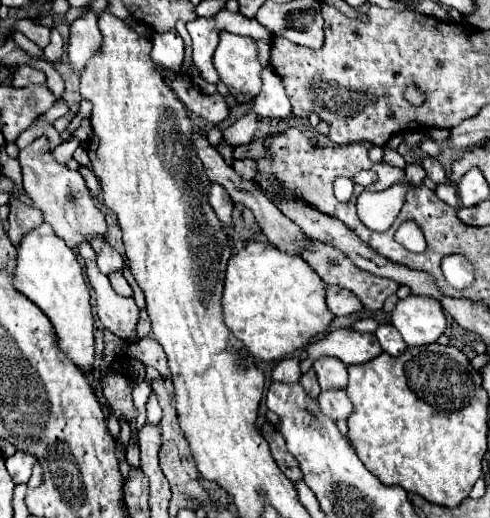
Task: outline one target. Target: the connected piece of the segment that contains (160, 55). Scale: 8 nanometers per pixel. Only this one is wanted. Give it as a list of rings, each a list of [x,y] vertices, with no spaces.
[[[171,30],[167,34],[155,34],[151,40],[151,58],[155,60],[155,64],[179,74],[183,66],[183,38],[179,36],[179,32]]]

